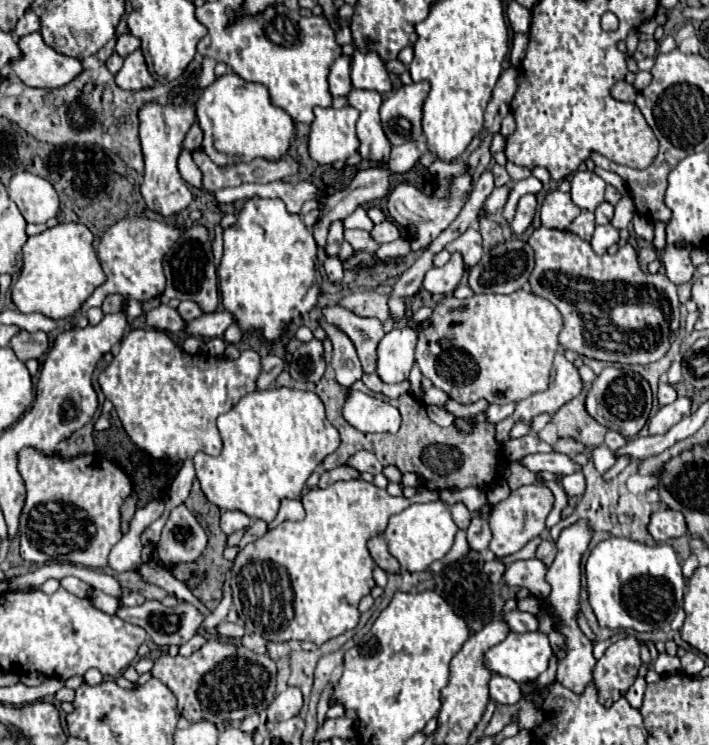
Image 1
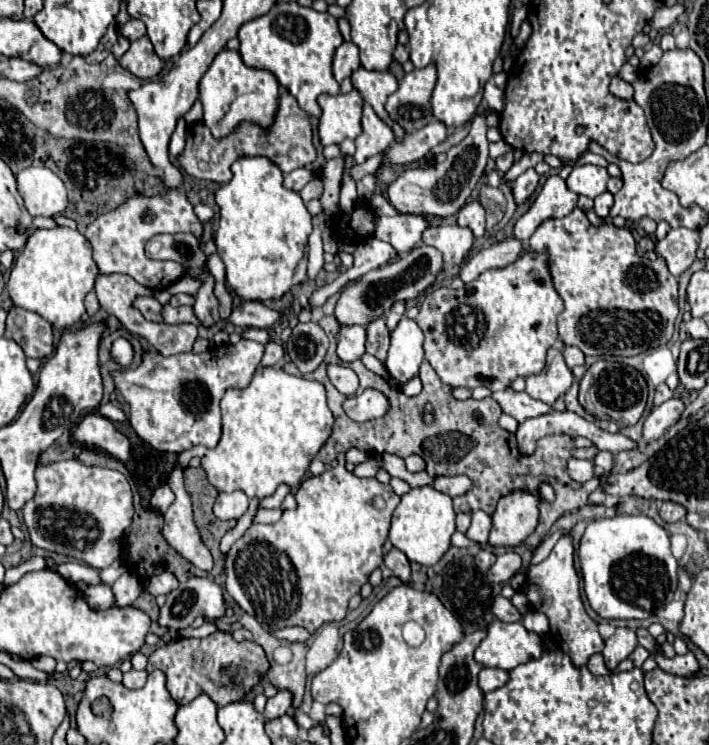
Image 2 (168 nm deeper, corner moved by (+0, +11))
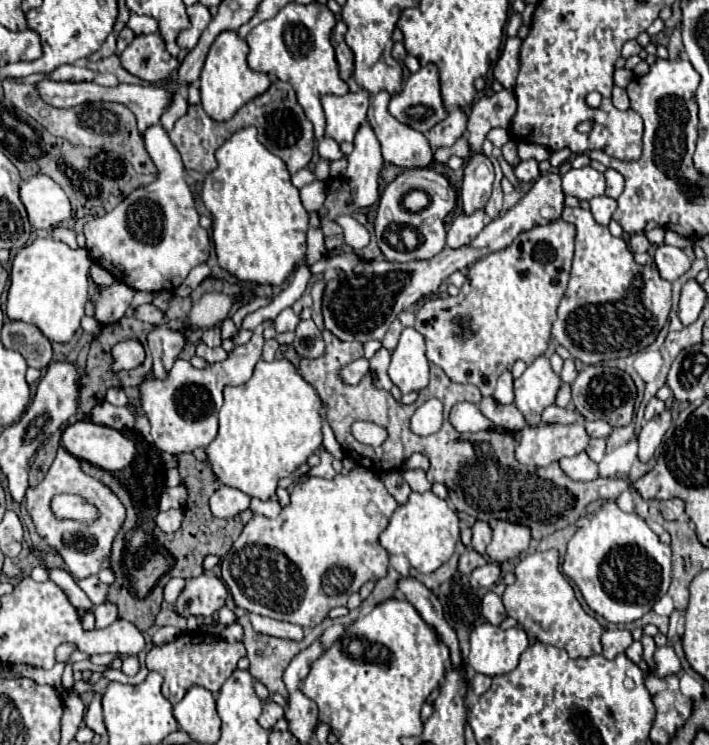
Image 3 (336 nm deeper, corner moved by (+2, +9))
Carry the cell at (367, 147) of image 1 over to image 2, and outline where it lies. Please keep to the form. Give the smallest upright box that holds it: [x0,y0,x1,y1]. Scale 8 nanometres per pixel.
[354,105,394,163]

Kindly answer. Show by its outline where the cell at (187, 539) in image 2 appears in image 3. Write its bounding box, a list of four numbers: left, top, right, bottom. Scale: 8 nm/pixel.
[156,509,184,533]

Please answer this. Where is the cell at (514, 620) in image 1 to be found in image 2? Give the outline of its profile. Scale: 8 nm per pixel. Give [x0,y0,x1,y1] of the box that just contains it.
[492,595,520,621]

